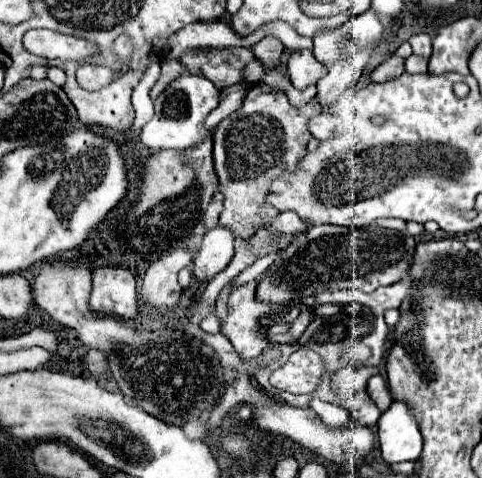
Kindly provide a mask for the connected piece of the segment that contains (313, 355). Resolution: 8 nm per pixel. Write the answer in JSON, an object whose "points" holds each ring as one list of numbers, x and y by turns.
{"points":[[299,348,289,356,285,366,271,374,271,384,291,394,307,394,317,388,323,372,319,354,309,348]]}

